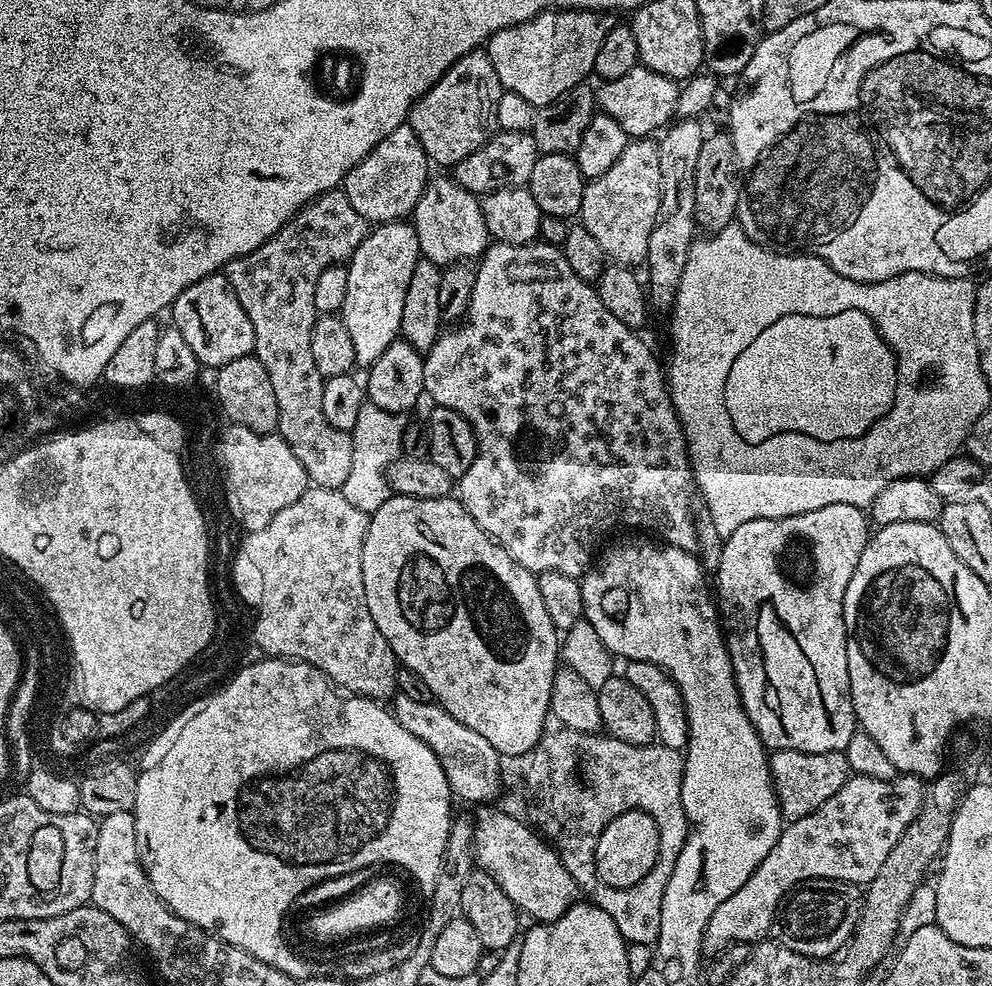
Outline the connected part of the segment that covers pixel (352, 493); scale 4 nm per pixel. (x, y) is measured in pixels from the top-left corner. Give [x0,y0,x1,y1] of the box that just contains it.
[342,403,405,510]

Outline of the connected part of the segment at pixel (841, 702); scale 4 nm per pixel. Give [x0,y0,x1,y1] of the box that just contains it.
[714,504,870,754]

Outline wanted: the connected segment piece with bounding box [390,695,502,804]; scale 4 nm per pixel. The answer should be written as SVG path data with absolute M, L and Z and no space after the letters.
M397 695L391 701L390 711L399 724L414 734L414 738L426 742L430 750L434 750L457 801L484 804L499 794L502 757L494 750L494 746L490 746L490 742L486 742L486 738L482 738L482 734L470 730L470 726L462 726L458 718L454 718L441 704L435 702L418 702L415 698Z

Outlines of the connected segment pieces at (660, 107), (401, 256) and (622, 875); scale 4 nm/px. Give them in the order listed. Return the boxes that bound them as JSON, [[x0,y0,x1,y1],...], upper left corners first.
[[594,66,680,138],[338,222,421,365],[592,809,660,889]]

